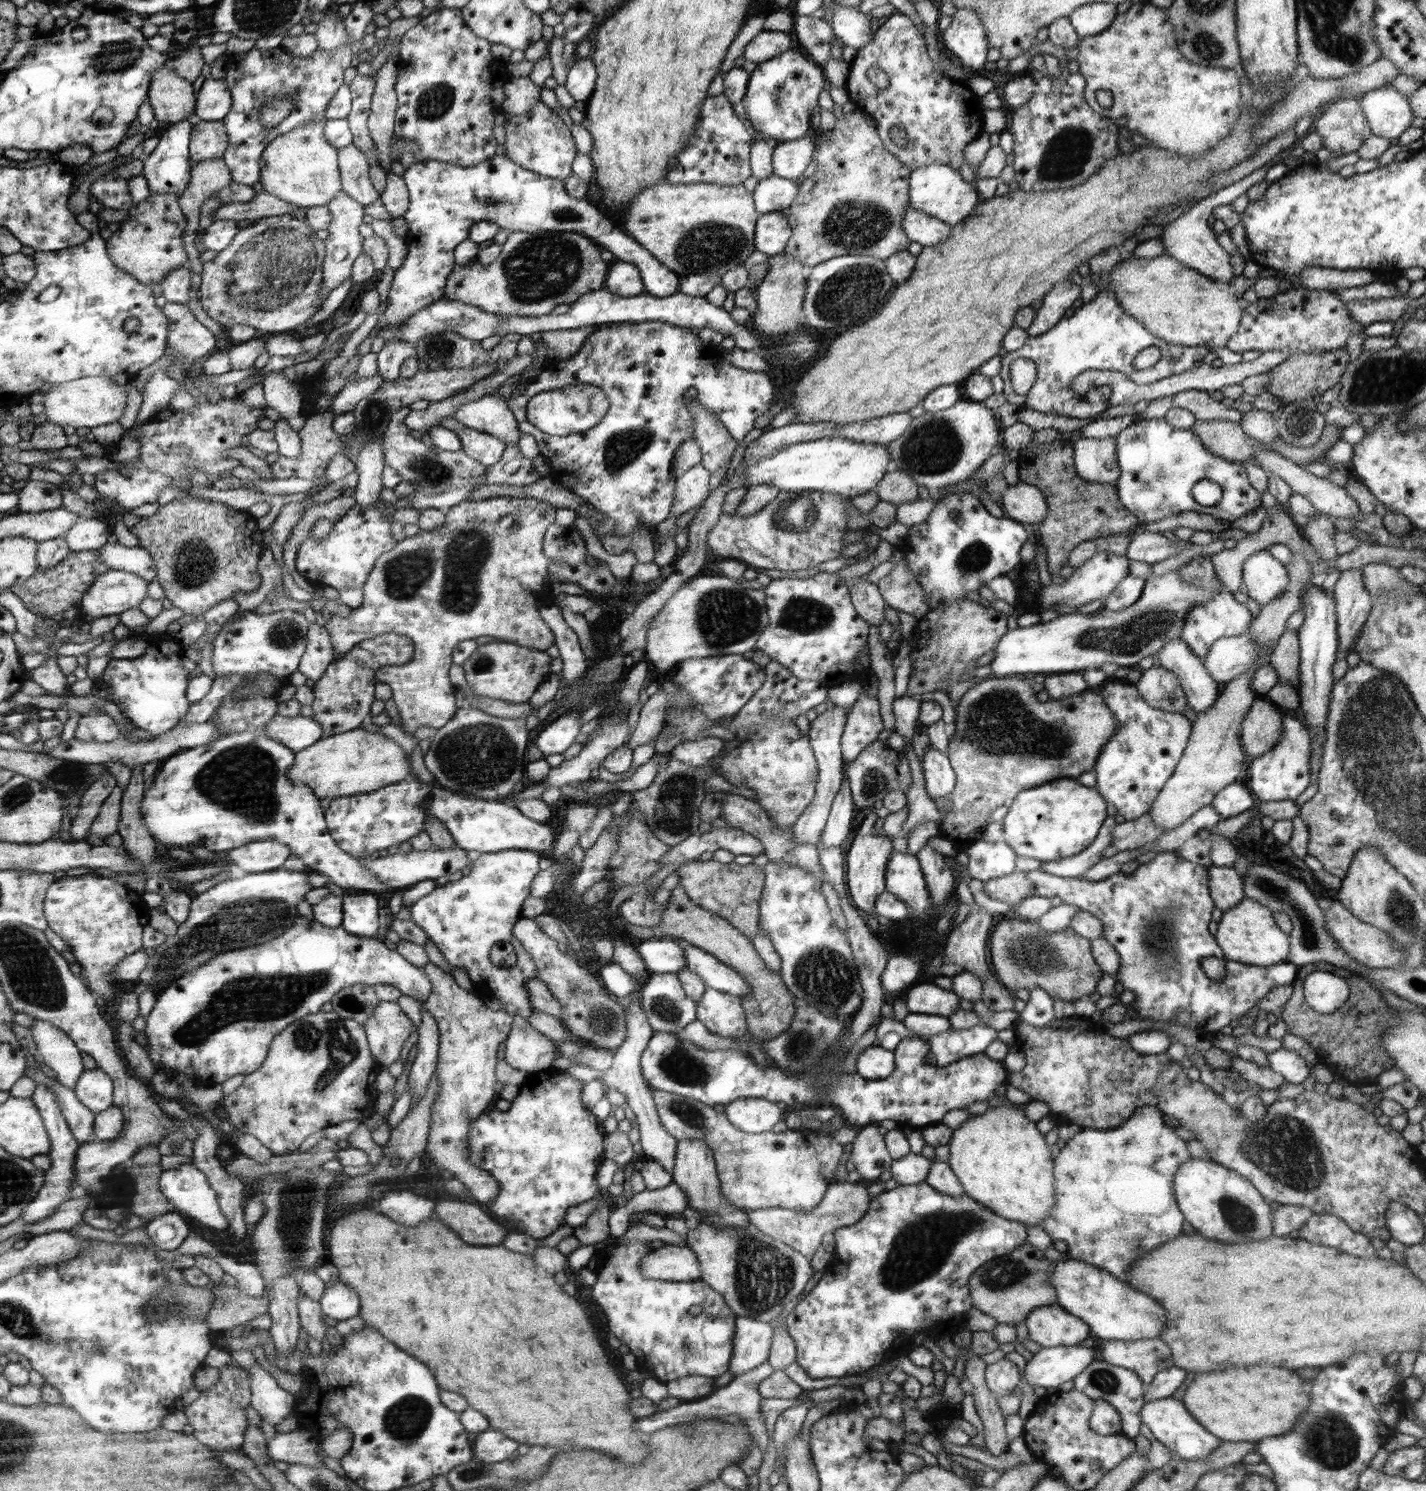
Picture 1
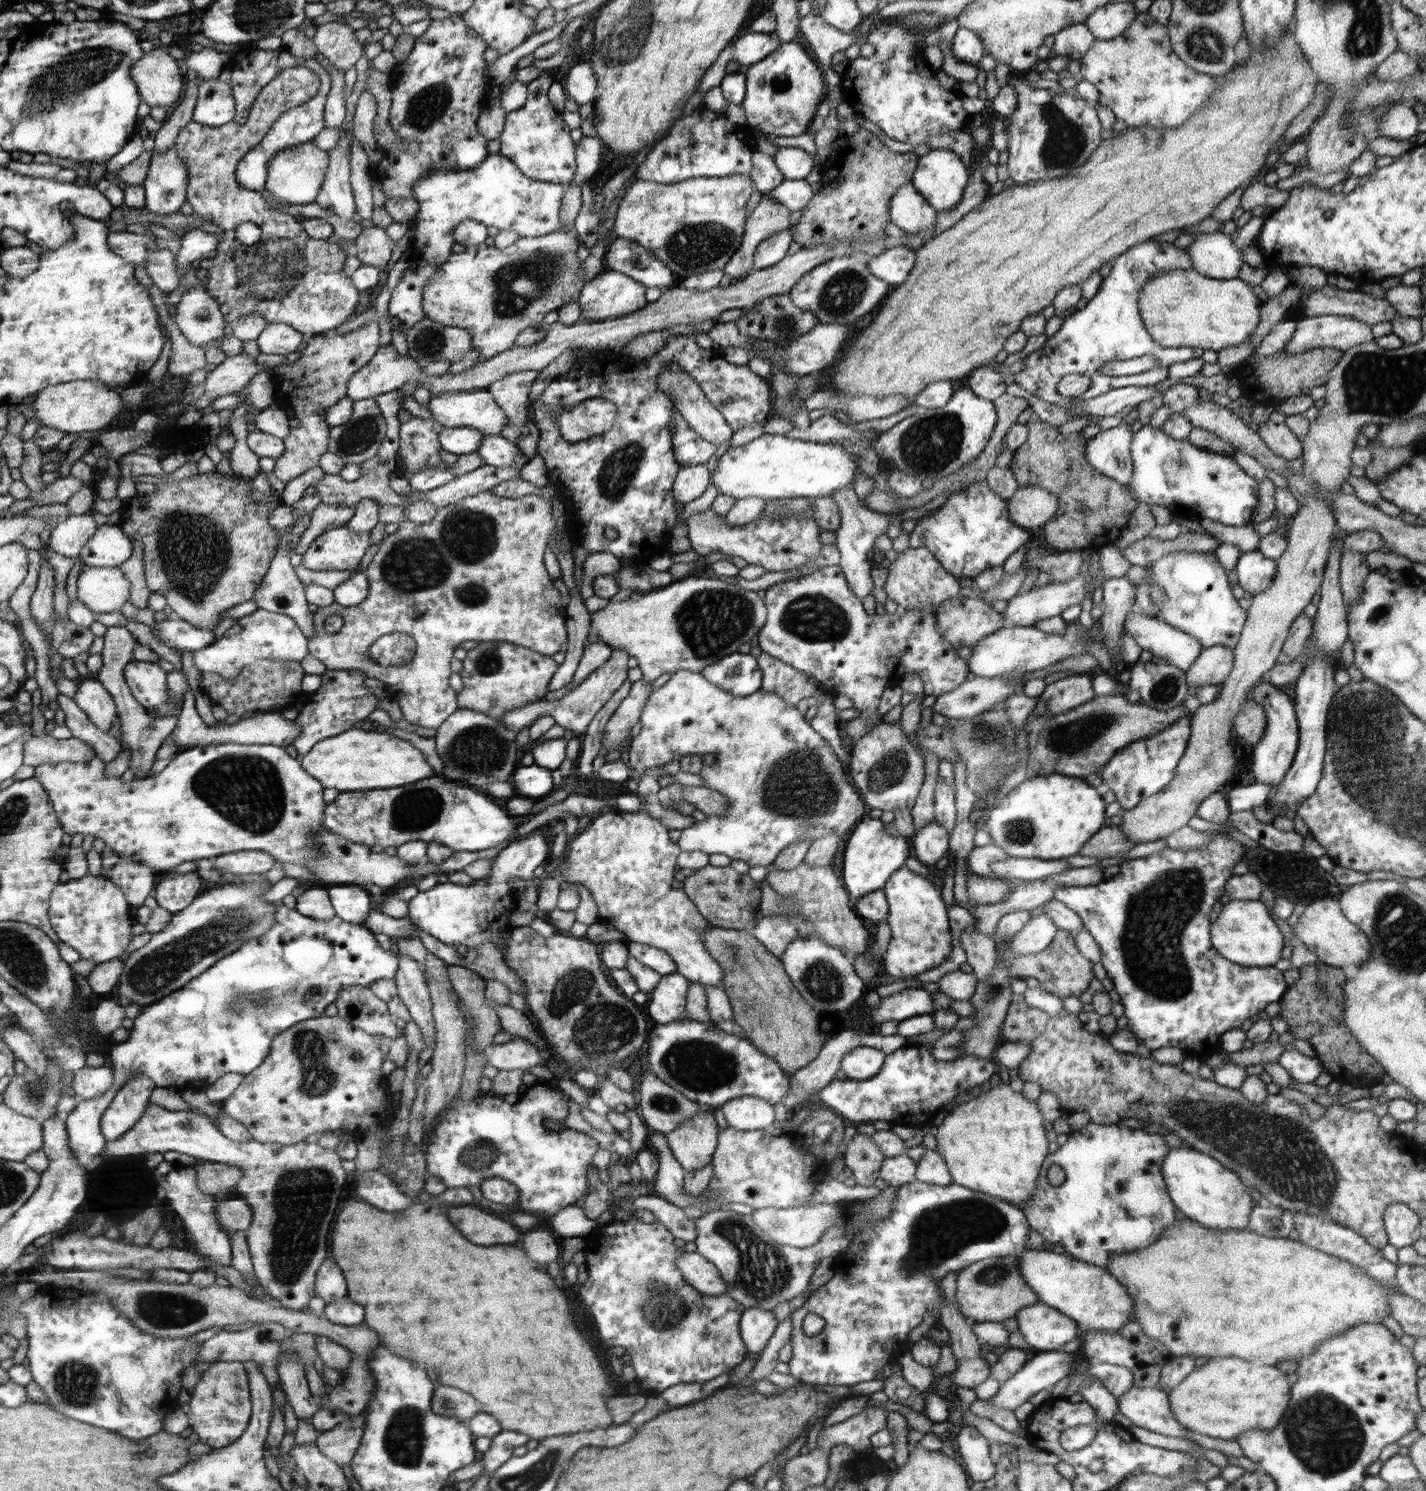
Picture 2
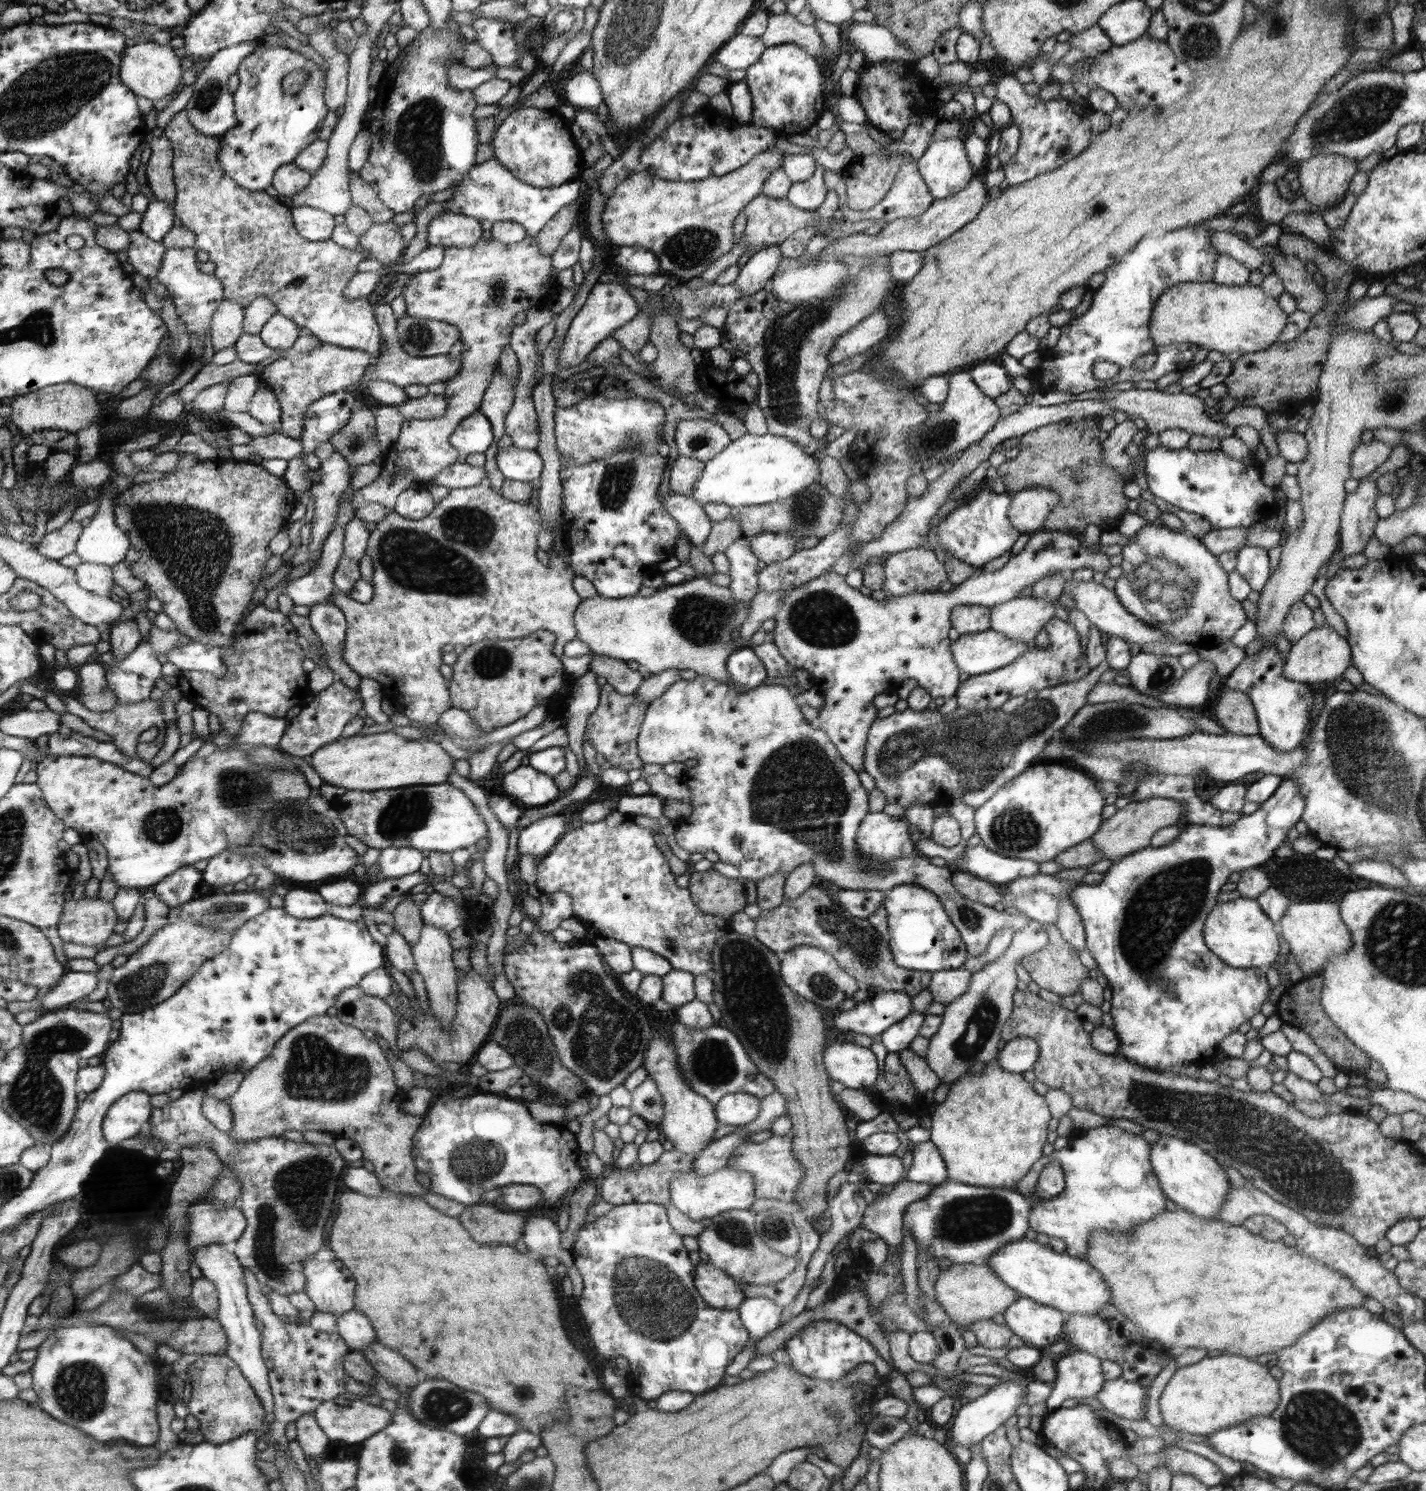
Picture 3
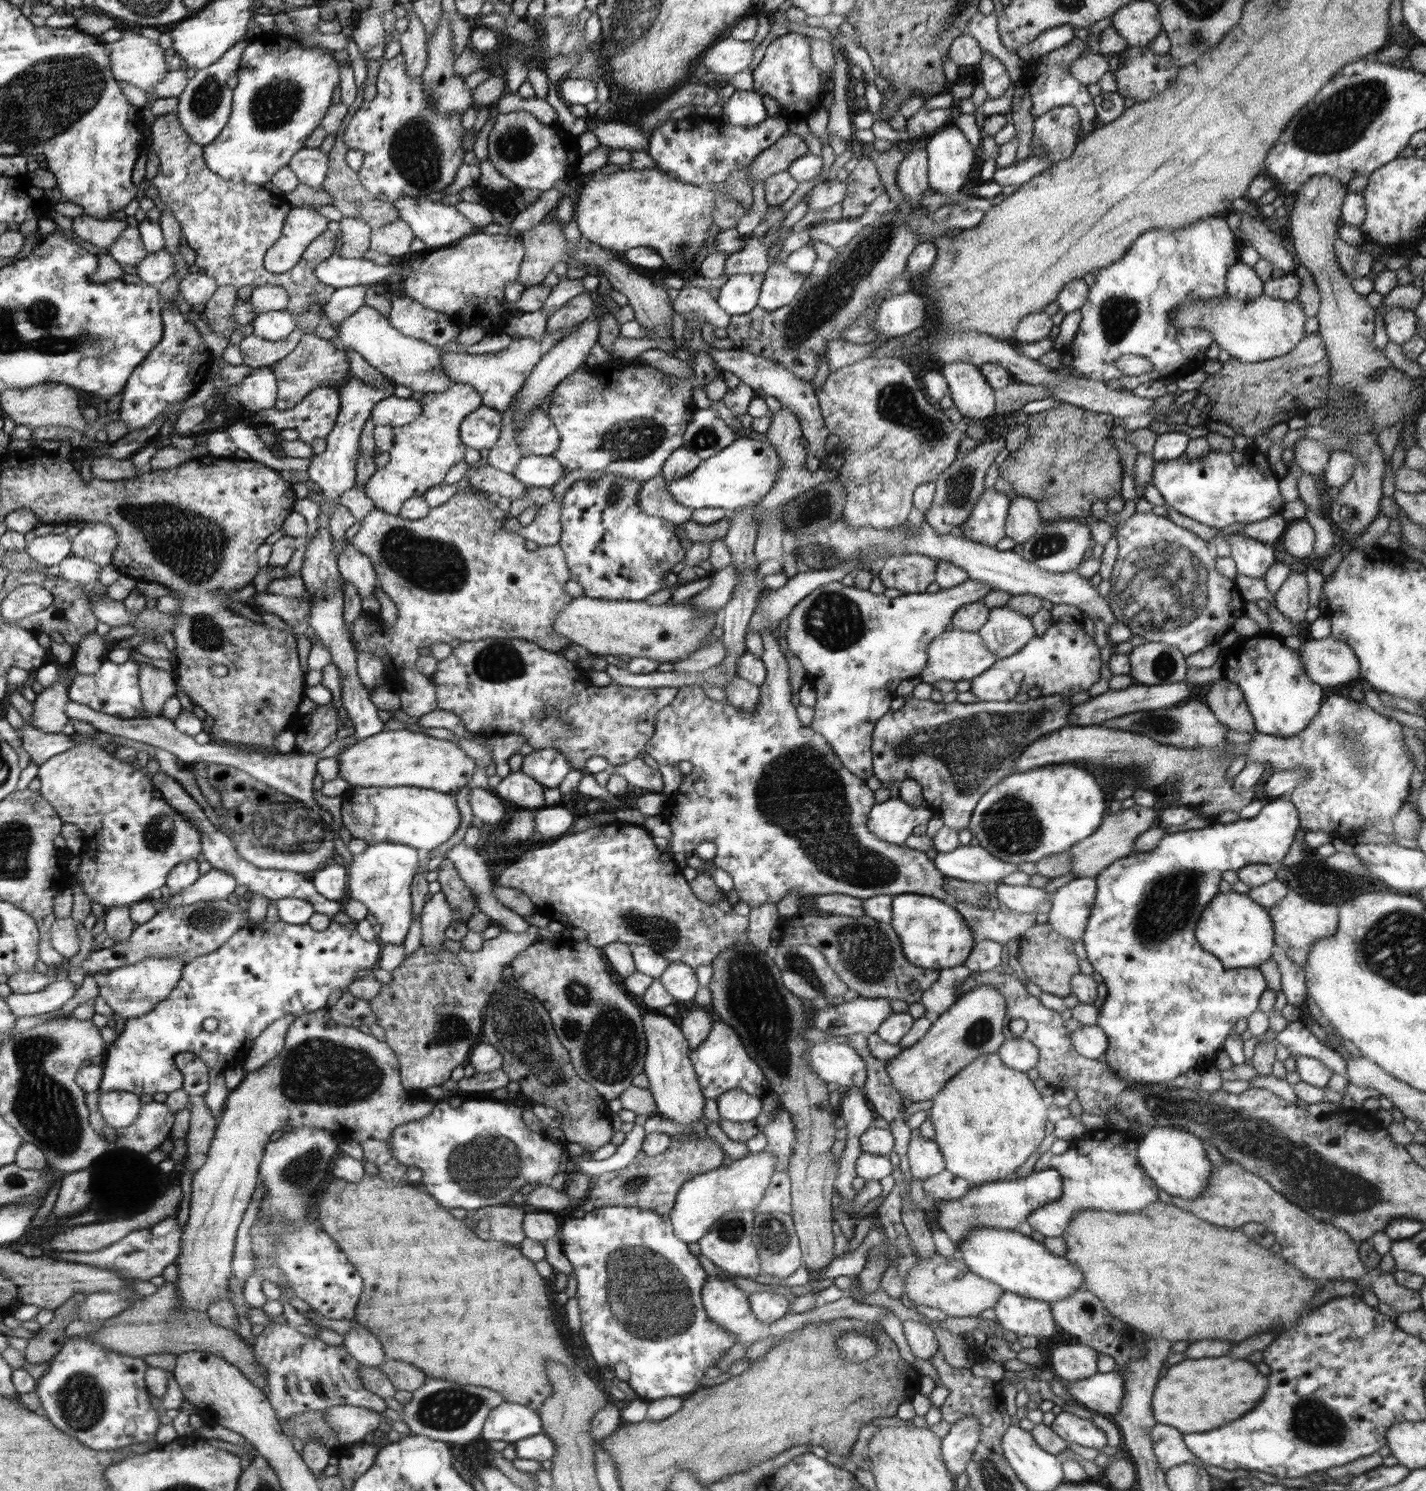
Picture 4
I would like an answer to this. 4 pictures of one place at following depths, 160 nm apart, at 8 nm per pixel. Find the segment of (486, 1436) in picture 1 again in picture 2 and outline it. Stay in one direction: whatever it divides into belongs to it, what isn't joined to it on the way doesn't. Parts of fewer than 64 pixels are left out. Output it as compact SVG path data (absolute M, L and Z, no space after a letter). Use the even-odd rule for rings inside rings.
M503 1430L494 1436L490 1447L482 1454L481 1461L484 1465L484 1473L488 1475L494 1473L502 1464L506 1464L511 1459L512 1450L516 1446L526 1446L529 1440L529 1436L514 1431Z

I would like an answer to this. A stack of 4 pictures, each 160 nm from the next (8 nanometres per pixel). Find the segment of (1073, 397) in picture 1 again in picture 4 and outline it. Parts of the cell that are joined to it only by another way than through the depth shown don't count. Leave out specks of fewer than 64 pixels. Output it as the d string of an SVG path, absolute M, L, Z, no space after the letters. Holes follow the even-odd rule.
M1212 215L1175 231L1146 232L1120 262L1098 269L1096 282L1080 308L1082 320L1075 339L1068 348L1060 350L1062 367L1072 366L1086 380L1105 383L1116 378L1131 391L1148 381L1163 377L1179 379L1200 370L1208 359L1206 350L1213 341L1211 332L1205 328L1175 326L1169 314L1186 304L1228 295L1225 276L1227 268L1240 261L1235 253L1240 242L1226 221L1225 215ZM1123 354L1143 356L1155 369L1142 376L1126 376L1115 365L1115 360Z

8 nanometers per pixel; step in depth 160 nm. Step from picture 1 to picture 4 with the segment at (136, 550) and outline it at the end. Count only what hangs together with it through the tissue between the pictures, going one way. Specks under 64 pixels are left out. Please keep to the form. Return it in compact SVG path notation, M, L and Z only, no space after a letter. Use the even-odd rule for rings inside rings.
M92 523L71 538L74 557L84 558L100 567L112 564L112 553L118 547L118 536L106 523Z

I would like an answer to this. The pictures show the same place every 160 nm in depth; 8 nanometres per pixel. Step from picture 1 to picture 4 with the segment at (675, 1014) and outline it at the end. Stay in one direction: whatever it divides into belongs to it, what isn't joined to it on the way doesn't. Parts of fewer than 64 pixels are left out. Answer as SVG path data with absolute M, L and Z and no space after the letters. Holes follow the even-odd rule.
M670 962L665 973L658 979L678 1003L694 1000L699 987L699 978L695 969L683 962Z

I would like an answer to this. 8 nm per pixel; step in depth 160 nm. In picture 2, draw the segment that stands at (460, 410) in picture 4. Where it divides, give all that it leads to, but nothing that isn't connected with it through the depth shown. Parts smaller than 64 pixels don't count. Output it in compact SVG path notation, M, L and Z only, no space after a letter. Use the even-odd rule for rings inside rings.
M556 231L536 238L518 237L516 243L504 250L485 243L466 245L462 252L453 252L423 288L422 304L426 317L444 326L467 330L472 335L473 350L480 350L477 363L493 359L516 342L516 334L527 328L539 328L549 312L558 312L570 302L578 303L581 290L587 284L583 279L585 269L577 254L581 243L572 233ZM414 416L400 423L398 454L404 462L404 469L395 467L394 473L402 473L408 478L411 474L438 464L441 461L438 436L443 428L443 425L431 419Z

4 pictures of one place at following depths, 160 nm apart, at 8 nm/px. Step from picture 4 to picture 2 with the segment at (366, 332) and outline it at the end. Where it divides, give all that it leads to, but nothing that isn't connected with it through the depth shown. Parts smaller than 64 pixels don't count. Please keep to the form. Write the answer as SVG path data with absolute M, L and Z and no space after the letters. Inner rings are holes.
M295 67L288 68L278 78L269 83L267 87L263 89L263 91L259 94L257 101L251 107L251 114L248 115L247 122L241 125L238 125L234 120L232 122L228 122L228 124L224 124L223 127L211 127L200 124L199 122L192 121L188 124L185 124L178 133L177 139L175 140L178 158L182 162L184 162L184 166L186 166L186 172L188 176L188 184L187 184L187 199L186 202L190 202L193 208L193 213L202 217L203 219L208 219L212 226L216 226L218 230L220 230L219 239L221 240L221 244L218 245L216 256L209 260L204 260L199 262L198 267L200 268L200 275L203 277L207 277L208 282L206 282L205 287L210 296L213 296L216 299L216 303L220 305L220 311L224 314L225 322L228 324L235 324L237 320L243 318L247 315L252 315L252 313L260 312L260 315L264 317L269 324L278 324L283 322L288 326L291 326L294 330L301 332L303 335L332 335L336 328L340 325L344 324L348 317L354 314L356 306L362 300L362 292L355 287L350 277L346 277L343 273L344 262L348 257L348 253L343 252L339 247L338 243L330 243L330 241L326 239L316 239L308 234L303 227L303 223L298 221L298 217L294 217L287 212L282 212L281 210L274 210L271 208L271 204L267 204L266 199L262 197L262 193L258 191L253 191L243 187L238 181L236 181L235 171L238 162L242 160L245 154L251 149L254 148L257 144L260 144L262 138L266 136L266 133L269 131L269 128L272 128L273 122L276 122L278 116L282 115L282 113L286 113L286 111L305 104L308 100L312 99L319 90L321 81L320 78L314 73L311 72L310 69L305 67ZM242 222L253 222L260 227L262 234L260 235L260 240L256 242L256 244L252 244L252 246L246 246L242 244L238 238L236 238L235 228L242 224Z

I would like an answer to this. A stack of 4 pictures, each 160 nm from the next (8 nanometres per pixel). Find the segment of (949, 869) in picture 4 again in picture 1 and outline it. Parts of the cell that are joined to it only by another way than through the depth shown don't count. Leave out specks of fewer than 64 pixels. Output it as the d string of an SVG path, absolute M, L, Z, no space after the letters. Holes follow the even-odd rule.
M1107 816L1100 832L1088 848L1068 858L1043 862L1039 869L1067 879L1083 876L1100 862L1103 858L1102 852L1113 844L1112 831L1116 825L1114 816Z

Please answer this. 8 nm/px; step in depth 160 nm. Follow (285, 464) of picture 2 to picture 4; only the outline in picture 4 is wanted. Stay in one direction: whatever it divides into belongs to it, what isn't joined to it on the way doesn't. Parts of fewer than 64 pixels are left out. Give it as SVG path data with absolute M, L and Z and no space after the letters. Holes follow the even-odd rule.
M311 298L308 311L296 318L297 328L303 330L305 335L302 336L297 347L289 355L269 366L273 369L279 381L278 403L276 404L278 410L288 410L300 404L311 390L319 386L341 385L349 377L350 365L345 349L338 350L332 342L316 336L313 332L316 325L321 323L322 316L322 307L318 305L315 298Z

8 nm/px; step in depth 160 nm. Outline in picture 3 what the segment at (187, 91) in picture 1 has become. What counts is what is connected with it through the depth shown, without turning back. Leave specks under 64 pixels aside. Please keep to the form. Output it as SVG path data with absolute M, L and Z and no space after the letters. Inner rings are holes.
M140 39L124 51L123 60L120 61L119 76L132 93L153 102L168 98L183 82L180 58L176 56L174 48L170 45L162 46L158 42L140 42Z

